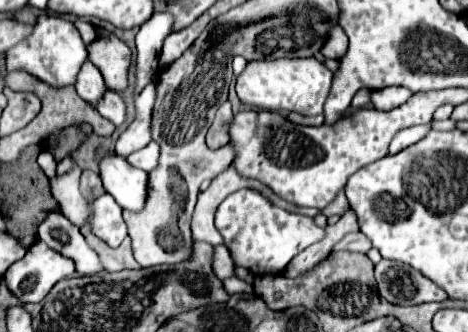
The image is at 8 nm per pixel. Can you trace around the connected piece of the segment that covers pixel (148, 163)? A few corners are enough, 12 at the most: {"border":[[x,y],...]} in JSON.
{"border":[[155,140],[129,154],[131,166],[148,174],[157,168],[161,148]]}

